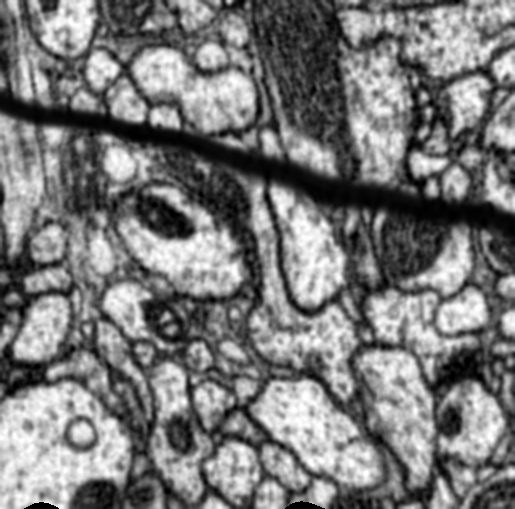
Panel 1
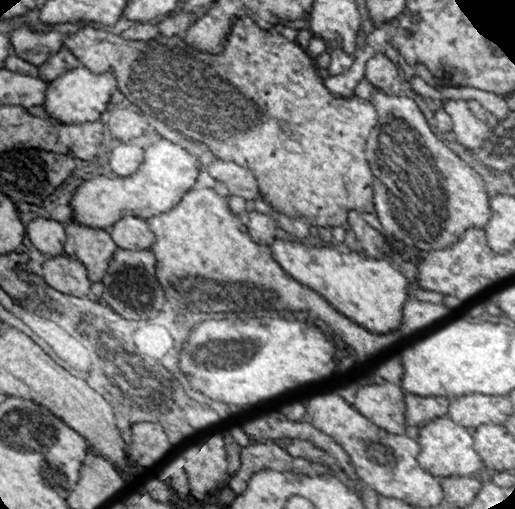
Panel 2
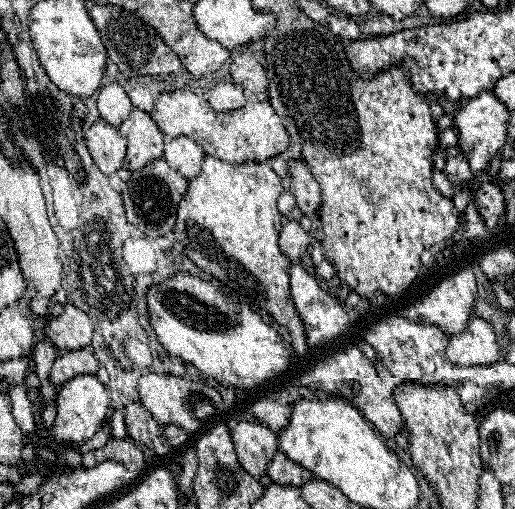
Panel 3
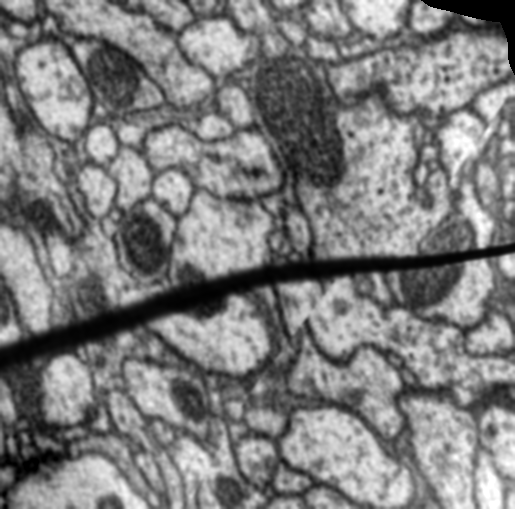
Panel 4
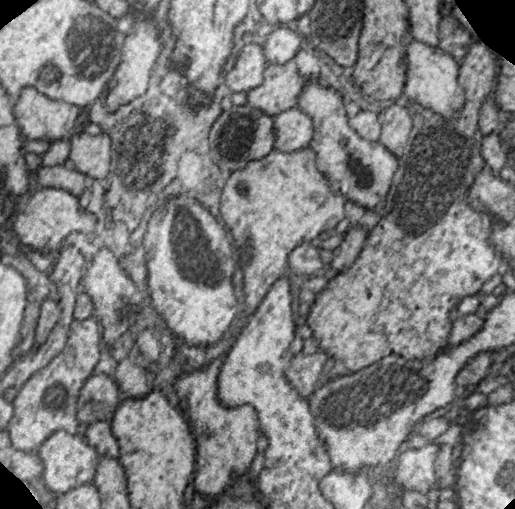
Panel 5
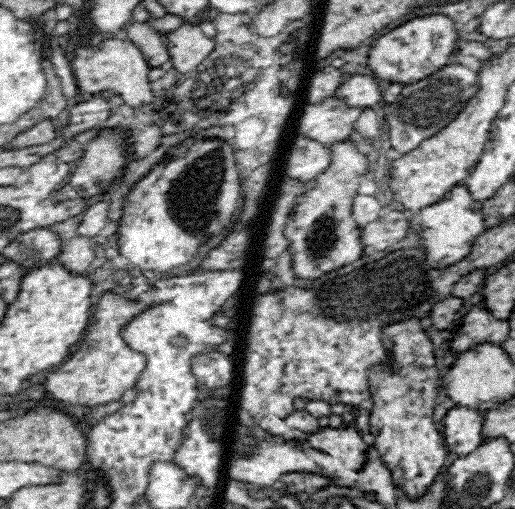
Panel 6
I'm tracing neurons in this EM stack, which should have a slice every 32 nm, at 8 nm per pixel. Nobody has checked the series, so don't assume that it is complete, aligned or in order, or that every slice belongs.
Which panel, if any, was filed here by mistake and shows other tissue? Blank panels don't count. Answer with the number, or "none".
none

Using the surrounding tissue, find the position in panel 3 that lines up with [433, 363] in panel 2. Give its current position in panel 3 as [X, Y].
[319, 439]

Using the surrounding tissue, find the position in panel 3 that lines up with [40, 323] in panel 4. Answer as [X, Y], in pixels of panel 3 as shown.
[46, 272]

